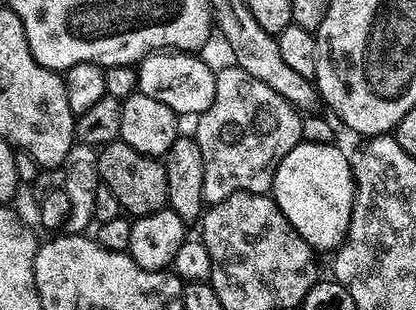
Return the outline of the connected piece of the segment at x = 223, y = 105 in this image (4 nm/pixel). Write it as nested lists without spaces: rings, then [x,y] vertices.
[[[228,64],[215,75],[215,99],[204,114],[198,115],[193,131],[201,148],[205,168],[203,201],[214,204],[244,190],[267,194],[277,168],[289,152],[303,141],[303,118],[300,111],[277,96],[269,84],[261,84],[240,66]]]

